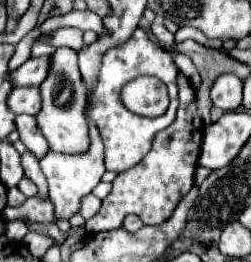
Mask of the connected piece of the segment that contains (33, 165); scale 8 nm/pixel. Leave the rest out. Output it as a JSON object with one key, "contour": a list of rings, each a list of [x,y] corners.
{"contour":[[[25,152],[23,158],[21,158],[21,166],[23,166],[25,176],[27,176],[31,182],[37,184],[37,188],[39,188],[37,196],[45,200],[45,196],[47,196],[47,180],[45,180],[41,168],[39,168],[39,160],[37,160],[31,152]]]}

